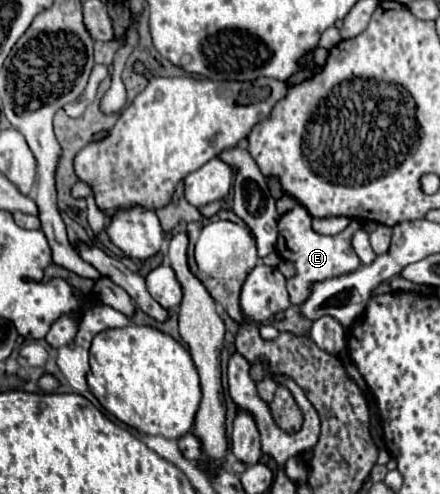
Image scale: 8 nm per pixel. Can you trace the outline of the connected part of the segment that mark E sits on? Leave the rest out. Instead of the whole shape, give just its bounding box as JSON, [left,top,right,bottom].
[278,205,360,305]

